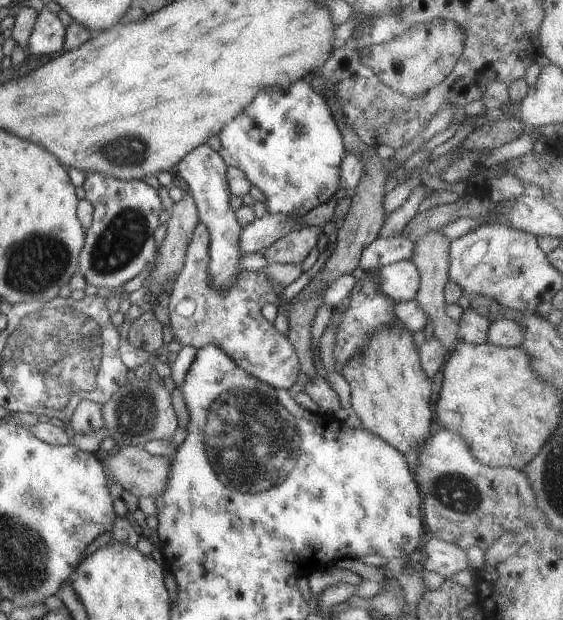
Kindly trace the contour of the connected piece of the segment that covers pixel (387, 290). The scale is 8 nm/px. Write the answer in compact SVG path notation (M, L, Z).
M410 259L379 268L380 290L397 301L412 300L418 294L420 273Z

